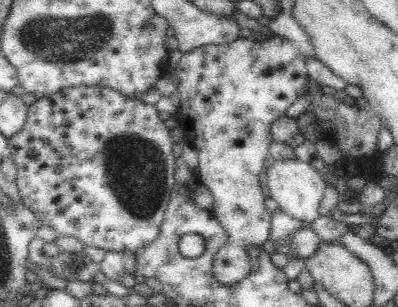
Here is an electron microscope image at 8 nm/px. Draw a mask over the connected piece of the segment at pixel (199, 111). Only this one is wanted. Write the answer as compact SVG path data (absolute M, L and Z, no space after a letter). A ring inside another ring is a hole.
M276 35L268 36L266 41L239 37L225 45L201 45L185 52L176 65L180 95L176 121L184 129L185 140L197 151L198 166L194 172L200 183L211 191L214 199L212 215L228 236L228 243L213 256L212 274L221 284L232 285L246 279L251 273L248 247L261 248L269 241L272 213L263 204L266 197L259 184L259 173L263 171L263 163L274 141L270 134L271 123L286 115L291 104L305 94L308 79L305 60L292 41Z

